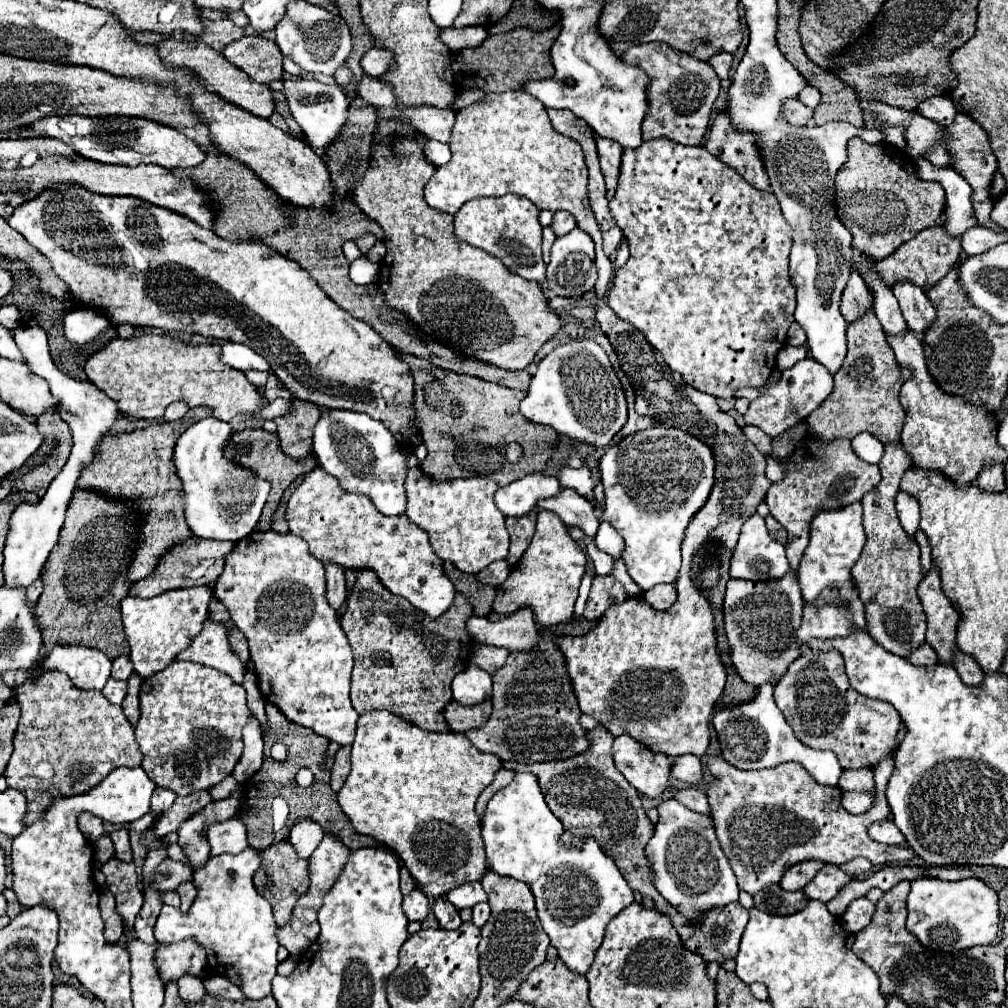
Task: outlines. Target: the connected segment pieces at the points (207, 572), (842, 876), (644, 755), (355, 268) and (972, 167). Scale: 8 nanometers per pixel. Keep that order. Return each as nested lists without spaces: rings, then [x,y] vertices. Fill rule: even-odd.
[[[192,536],[186,542],[180,542],[166,550],[166,554],[160,558],[162,562],[156,564],[154,572],[148,578],[142,578],[132,584],[130,596],[136,598],[152,598],[158,594],[164,594],[168,590],[176,588],[190,588],[190,586],[202,586],[202,584],[212,584],[220,576],[224,568],[224,556],[234,548],[232,542],[222,542],[222,540],[202,540]]]
[[[826,864],[816,876],[814,880],[804,888],[804,894],[812,900],[820,900],[820,902],[830,902],[840,888],[852,880],[852,876],[848,876],[846,872],[842,872],[836,864]]]
[[[618,736],[612,746],[616,768],[624,778],[650,798],[658,798],[670,780],[670,758],[654,754],[630,736]]]
[[[366,256],[350,264],[350,280],[354,284],[372,284],[378,280],[378,264],[370,262]]]
[[[960,112],[954,120],[952,126],[946,128],[948,132],[948,150],[954,158],[954,170],[960,172],[966,182],[970,182],[972,186],[972,204],[974,204],[974,214],[980,226],[986,228],[994,228],[994,222],[990,220],[990,212],[992,212],[992,200],[990,200],[990,182],[992,176],[996,172],[996,156],[990,148],[990,140],[986,136],[986,132],[982,130],[982,126],[978,122],[974,122],[970,116],[966,116],[964,112]]]

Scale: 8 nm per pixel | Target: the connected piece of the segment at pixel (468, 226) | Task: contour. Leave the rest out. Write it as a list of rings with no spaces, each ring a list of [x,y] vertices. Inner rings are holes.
[[[506,194],[500,198],[476,198],[476,200],[466,202],[456,212],[454,216],[456,218],[456,238],[496,256],[498,260],[502,260],[502,264],[510,272],[526,280],[544,282],[546,266],[542,262],[542,250],[540,250],[542,226],[538,222],[538,214],[540,210],[524,196]]]

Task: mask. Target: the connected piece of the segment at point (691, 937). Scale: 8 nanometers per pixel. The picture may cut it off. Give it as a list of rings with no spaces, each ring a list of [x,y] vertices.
[[[738,902],[728,904],[724,910],[712,910],[710,916],[706,920],[702,920],[700,924],[690,924],[680,914],[672,914],[672,924],[678,930],[684,946],[692,952],[698,952],[708,962],[714,962],[714,960],[724,962],[726,958],[736,958],[738,944],[740,944],[744,928],[746,928],[746,922],[748,922],[748,910],[742,908]]]

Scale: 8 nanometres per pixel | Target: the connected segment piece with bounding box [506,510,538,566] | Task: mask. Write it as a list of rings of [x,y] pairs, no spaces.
[[[532,510],[532,514],[524,514],[526,518],[506,518],[506,530],[510,534],[510,552],[506,556],[508,564],[516,564],[526,548],[530,546],[530,540],[534,536],[536,528],[536,516],[538,510]]]

